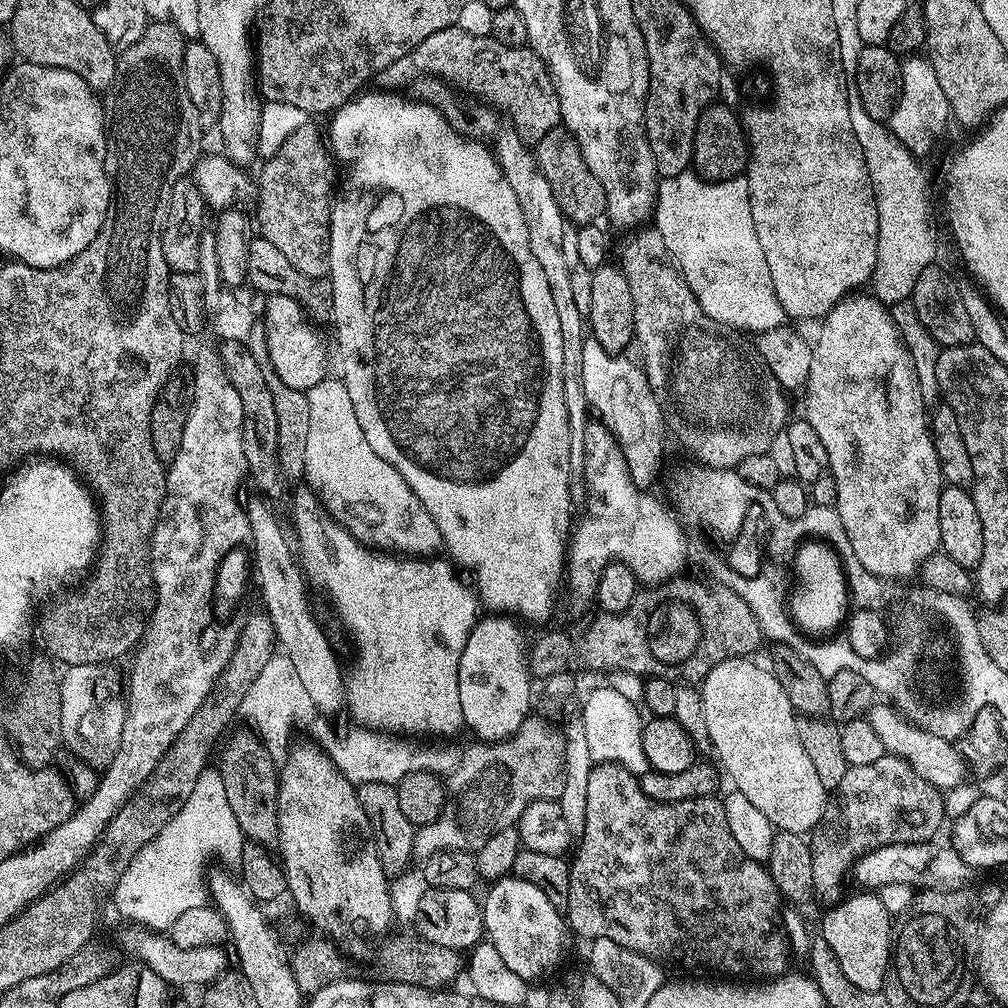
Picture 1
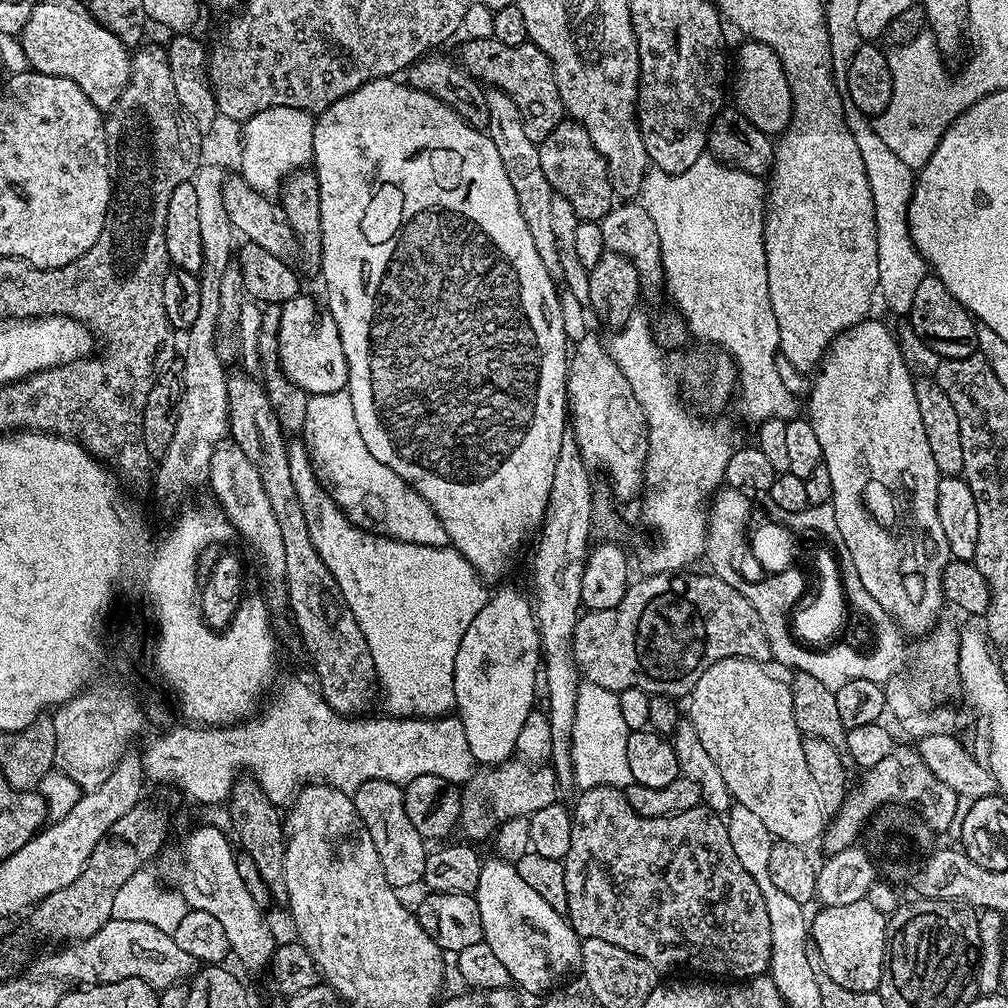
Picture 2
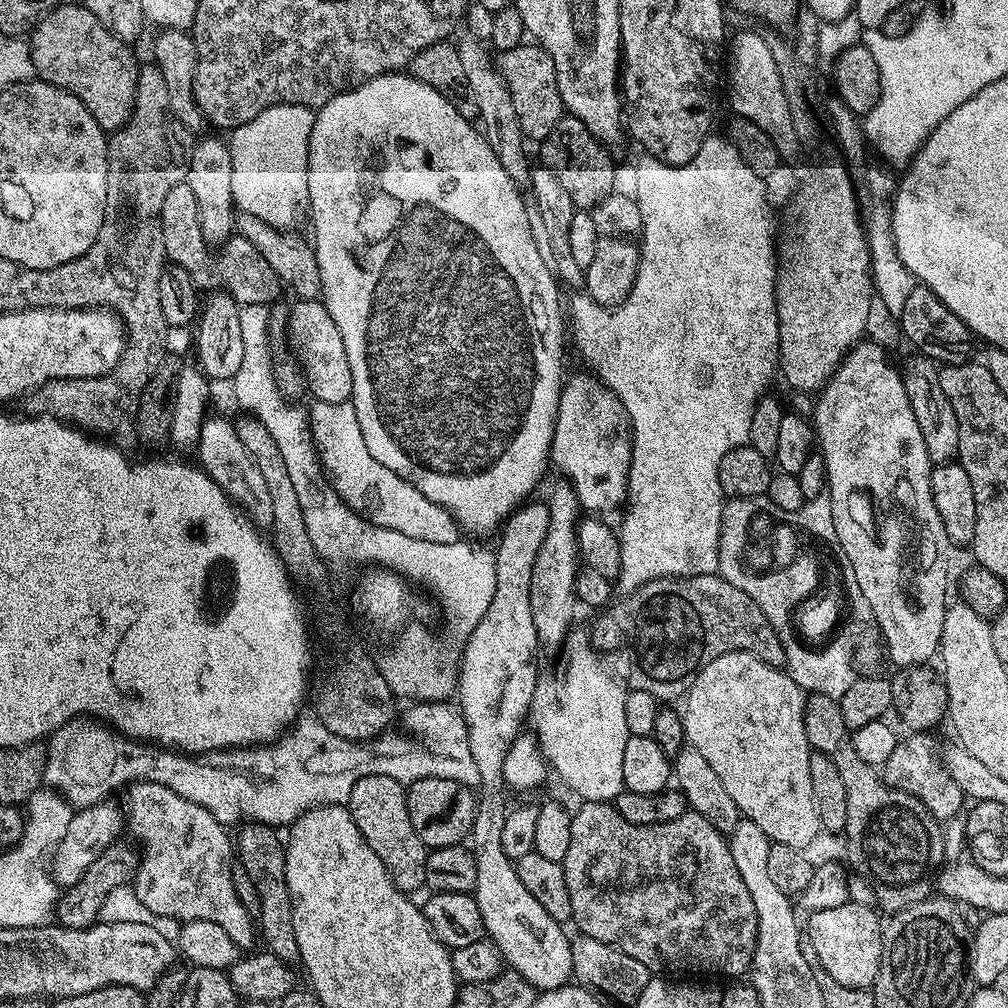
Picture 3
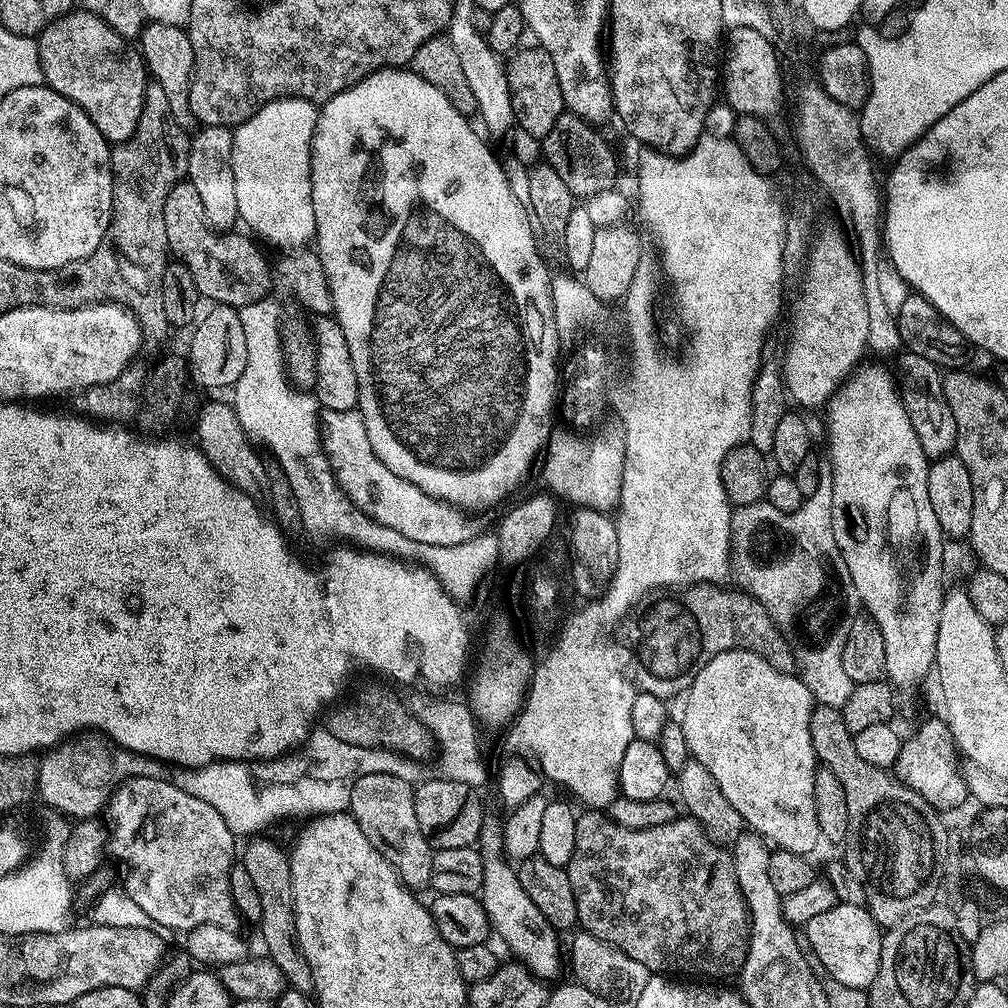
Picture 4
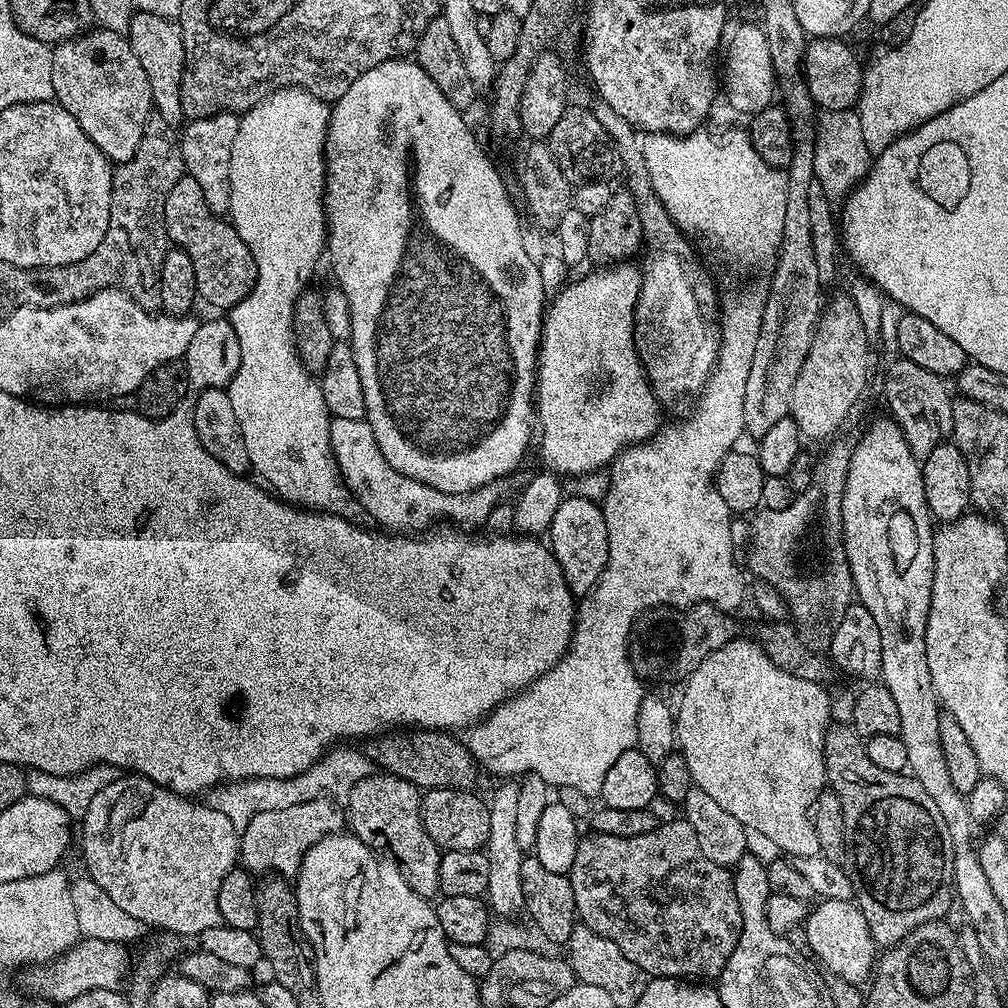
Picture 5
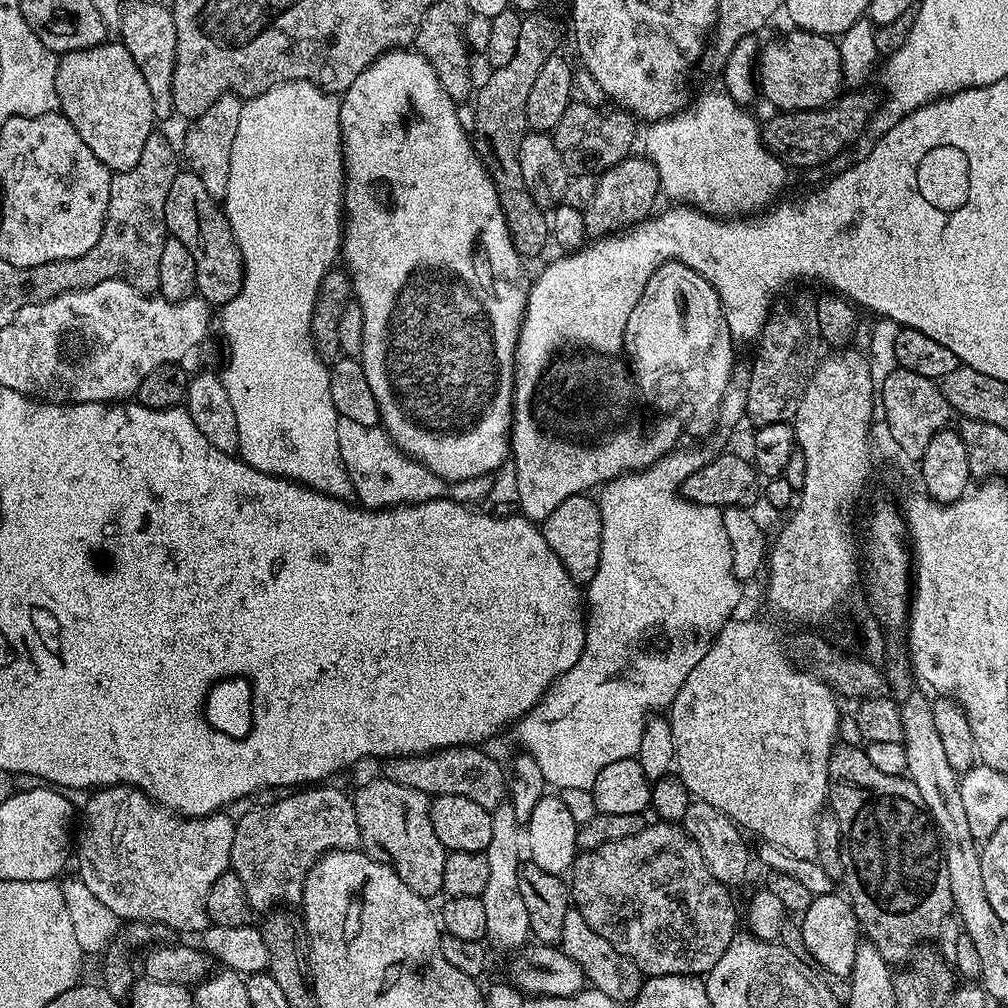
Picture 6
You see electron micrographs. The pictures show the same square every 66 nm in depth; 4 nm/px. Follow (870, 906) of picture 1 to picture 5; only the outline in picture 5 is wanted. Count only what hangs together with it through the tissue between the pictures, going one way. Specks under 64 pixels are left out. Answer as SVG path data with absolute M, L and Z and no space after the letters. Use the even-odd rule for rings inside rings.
M821 899L819 903L817 903L817 908L813 907L811 911L809 911L808 915L804 917L803 928L806 930L806 942L810 942L810 950L812 951L812 956L815 959L820 959L822 963L824 963L823 971L825 973L831 974L833 976L837 976L838 978L842 978L846 982L850 982L851 984L863 985L865 983L864 979L871 977L874 972L874 965L878 960L878 946L874 942L874 938L870 934L870 926L866 926L866 914L862 914L862 910L860 907L855 904L852 900L844 900L844 901L836 901L836 900L825 900Z

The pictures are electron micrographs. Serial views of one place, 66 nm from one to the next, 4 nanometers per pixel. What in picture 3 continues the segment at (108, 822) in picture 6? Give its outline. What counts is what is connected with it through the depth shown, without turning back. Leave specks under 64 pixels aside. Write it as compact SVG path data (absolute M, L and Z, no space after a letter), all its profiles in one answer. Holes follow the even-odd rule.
M141 780L133 783L127 789L128 792L128 812L126 808L126 828L133 832L134 835L140 836L140 840L144 843L144 853L140 856L140 869L135 869L134 872L134 887L136 895L139 896L140 901L145 904L152 912L153 917L160 918L160 916L177 916L180 922L187 922L190 920L205 920L206 922L218 922L218 926L222 926L222 930L226 930L226 934L230 934L230 938L234 938L234 942L241 948L241 950L248 950L252 943L257 943L258 928L254 923L253 913L248 911L248 907L240 900L240 895L236 892L236 877L234 875L234 840L230 835L228 837L229 829L225 825L218 822L218 818L214 818L214 814L210 814L210 810L206 810L202 806L194 806L194 802L186 802L186 798L182 798L182 794L174 794L174 790L170 790L164 784L158 782L146 782Z

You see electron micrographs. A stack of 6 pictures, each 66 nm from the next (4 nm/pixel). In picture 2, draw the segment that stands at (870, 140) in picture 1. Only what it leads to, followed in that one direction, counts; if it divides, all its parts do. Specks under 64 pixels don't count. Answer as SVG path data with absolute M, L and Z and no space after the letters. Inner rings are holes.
M849 86L839 88L844 97L843 112L847 128L854 134L854 140L861 151L866 178L870 184L871 198L874 199L875 237L878 241L878 288L880 299L889 310L906 316L913 305L914 293L922 278L928 274L924 257L913 244L909 233L908 210L912 200L915 175L913 169L900 161L875 132L873 123L858 110L852 99L848 98Z

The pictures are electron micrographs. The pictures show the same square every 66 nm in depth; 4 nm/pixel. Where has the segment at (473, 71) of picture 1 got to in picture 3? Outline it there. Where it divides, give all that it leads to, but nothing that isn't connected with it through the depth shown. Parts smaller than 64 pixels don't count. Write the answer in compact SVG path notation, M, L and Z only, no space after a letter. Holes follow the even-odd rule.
M525 42L499 53L494 61L513 96L514 108L519 112L520 126L527 139L542 142L566 112L562 98L558 94L554 58L539 44Z

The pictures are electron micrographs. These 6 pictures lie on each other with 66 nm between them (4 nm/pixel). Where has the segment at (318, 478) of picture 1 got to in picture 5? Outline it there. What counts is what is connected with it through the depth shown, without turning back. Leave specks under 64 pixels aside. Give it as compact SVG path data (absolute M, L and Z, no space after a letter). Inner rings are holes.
M333 419L330 442L344 485L351 490L352 497L362 502L369 517L373 521L377 520L381 529L396 534L420 534L429 526L444 521L460 530L480 528L491 518L492 511L507 498L512 488L511 479L501 478L469 492L443 492L434 490L434 486L426 486L426 482L418 482L406 474L400 474L382 456L382 450L374 438L374 430L368 425L367 419Z

